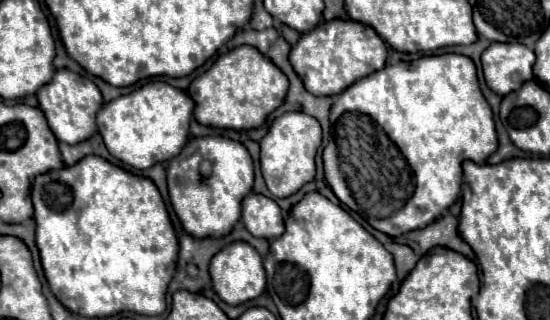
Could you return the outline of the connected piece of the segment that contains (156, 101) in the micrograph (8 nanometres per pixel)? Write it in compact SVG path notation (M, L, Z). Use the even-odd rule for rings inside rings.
M152 81L128 95L106 103L96 117L96 125L106 149L118 161L144 171L156 163L170 161L180 153L180 149L188 141L192 109L194 101L188 97L188 93L164 81Z

